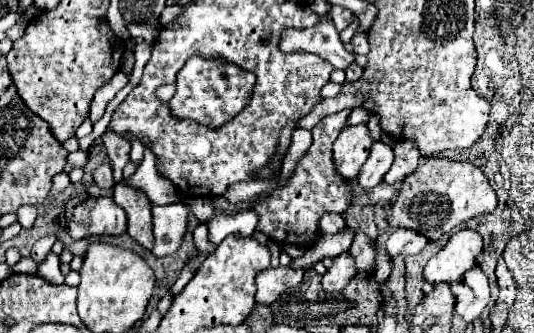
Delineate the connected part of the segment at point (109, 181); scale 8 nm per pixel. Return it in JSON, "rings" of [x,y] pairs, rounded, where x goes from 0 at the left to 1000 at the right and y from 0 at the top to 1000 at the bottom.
{"rings":[[[191,489],[180,502],[184,508],[184,562],[187,568],[210,568],[213,538],[210,538],[210,502],[202,489]]]}

